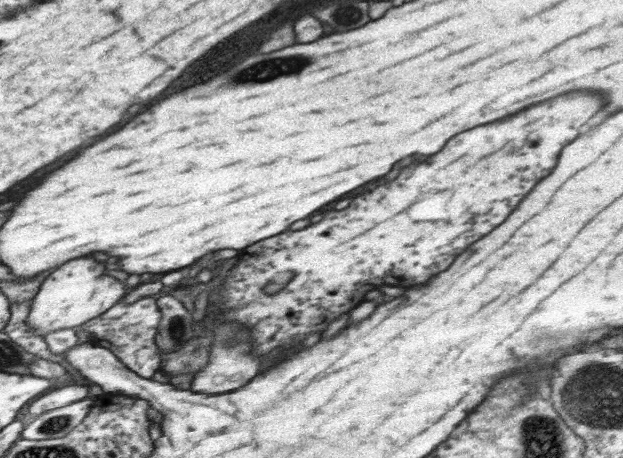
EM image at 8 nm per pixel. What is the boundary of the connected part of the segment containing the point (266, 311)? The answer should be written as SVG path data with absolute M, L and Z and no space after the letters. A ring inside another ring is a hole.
M563 93L561 97L553 97L551 101L541 101L541 105L533 105L533 109L525 109L525 113L513 113L513 117L505 117L505 121L501 123L493 121L485 127L473 127L453 137L453 141L449 141L449 145L445 145L441 153L427 157L421 165L411 163L407 167L407 189L403 171L397 179L391 181L391 187L389 183L377 187L377 205L373 203L373 191L367 191L357 195L357 199L353 197L349 207L341 209L341 213L329 211L323 215L321 221L305 229L291 233L285 231L277 237L269 237L269 241L261 241L257 245L249 245L249 249L241 249L237 255L237 267L231 269L221 289L221 295L225 297L221 305L223 319L243 323L243 328L249 332L253 340L249 352L263 355L271 349L277 349L277 343L279 347L291 347L299 343L309 331L323 329L327 321L333 321L337 315L355 307L361 301L361 297L369 291L369 279L373 287L379 287L383 283L405 287L407 275L409 285L425 283L431 275L447 269L453 257L459 255L467 245L471 245L479 237L487 235L493 227L497 227L509 215L509 211L513 211L515 205L533 189L533 185L551 173L551 169L557 163L561 147L573 141L579 133L579 127L603 105L605 101L599 93ZM289 269L293 273L291 281L287 281L279 293L265 295L263 285L277 281L277 277L281 273L287 273Z

